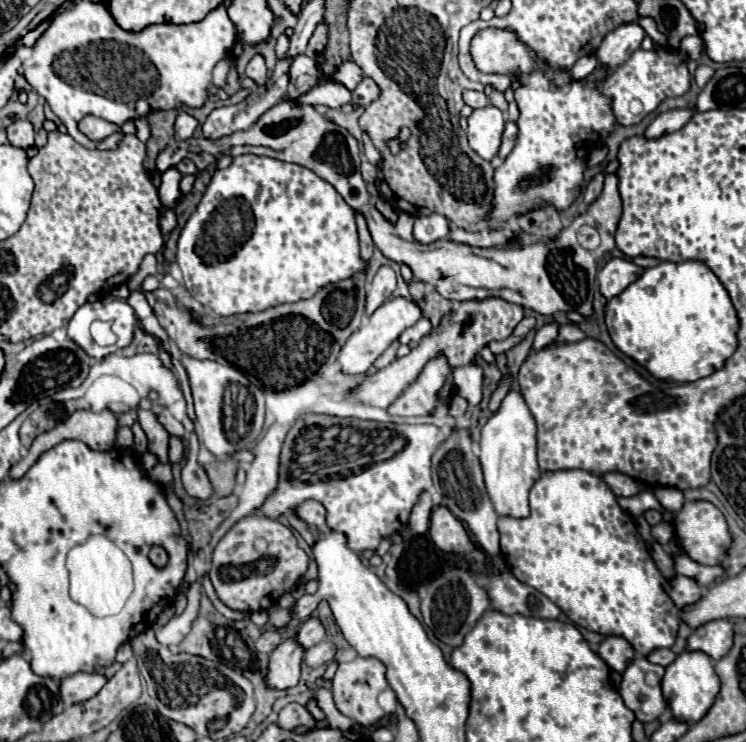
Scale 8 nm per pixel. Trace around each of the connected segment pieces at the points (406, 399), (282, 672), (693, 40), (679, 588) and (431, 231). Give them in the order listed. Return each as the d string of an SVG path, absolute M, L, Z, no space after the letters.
M443 357L429 361L419 379L387 409L393 415L429 415L437 407L437 391L449 375L449 365Z
M295 639L283 641L271 655L269 655L269 671L265 675L265 685L269 689L289 689L299 683L301 675L301 661L303 649L295 643Z
M693 35L693 37L685 37L681 39L681 53L685 53L689 59L699 59L701 51L703 51L703 41L699 35Z
M677 575L673 581L671 581L671 593L669 597L673 599L673 603L677 605L679 611L683 611L683 607L687 605L693 605L701 599L701 593L703 589L689 577L681 577Z
M433 213L429 217L417 217L415 219L415 229L413 235L417 235L419 243L433 243L439 239L445 239L449 233L449 221L445 217Z

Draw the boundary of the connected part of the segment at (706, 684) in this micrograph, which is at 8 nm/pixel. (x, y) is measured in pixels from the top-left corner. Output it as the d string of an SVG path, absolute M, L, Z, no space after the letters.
M683 651L669 667L665 667L665 675L661 681L663 697L671 709L671 717L679 723L693 725L705 717L705 713L711 709L713 701L719 693L719 677L713 669L713 663L705 653L689 653Z

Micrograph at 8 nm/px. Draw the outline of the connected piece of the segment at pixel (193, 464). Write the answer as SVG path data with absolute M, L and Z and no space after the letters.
M191 431L187 435L187 441L189 441L189 453L187 453L185 467L181 471L185 491L195 499L209 499L213 495L213 487L211 487L211 481L209 481L205 469L197 463L197 453L201 447L197 433Z

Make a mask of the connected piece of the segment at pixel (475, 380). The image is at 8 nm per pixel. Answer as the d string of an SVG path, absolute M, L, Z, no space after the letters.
M467 365L461 369L453 369L453 379L457 385L457 395L465 397L469 405L481 403L481 389L483 389L483 369L479 365Z

